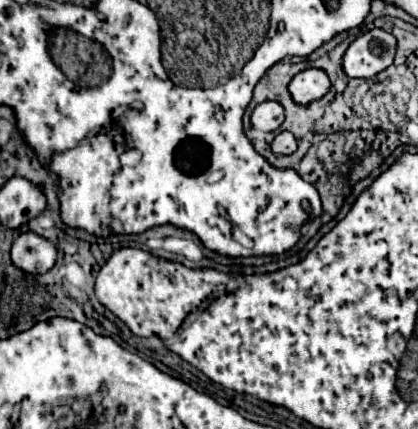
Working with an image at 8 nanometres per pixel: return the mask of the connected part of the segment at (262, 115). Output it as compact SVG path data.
M264 101L252 113L252 125L260 131L274 131L284 121L284 109L278 101Z

